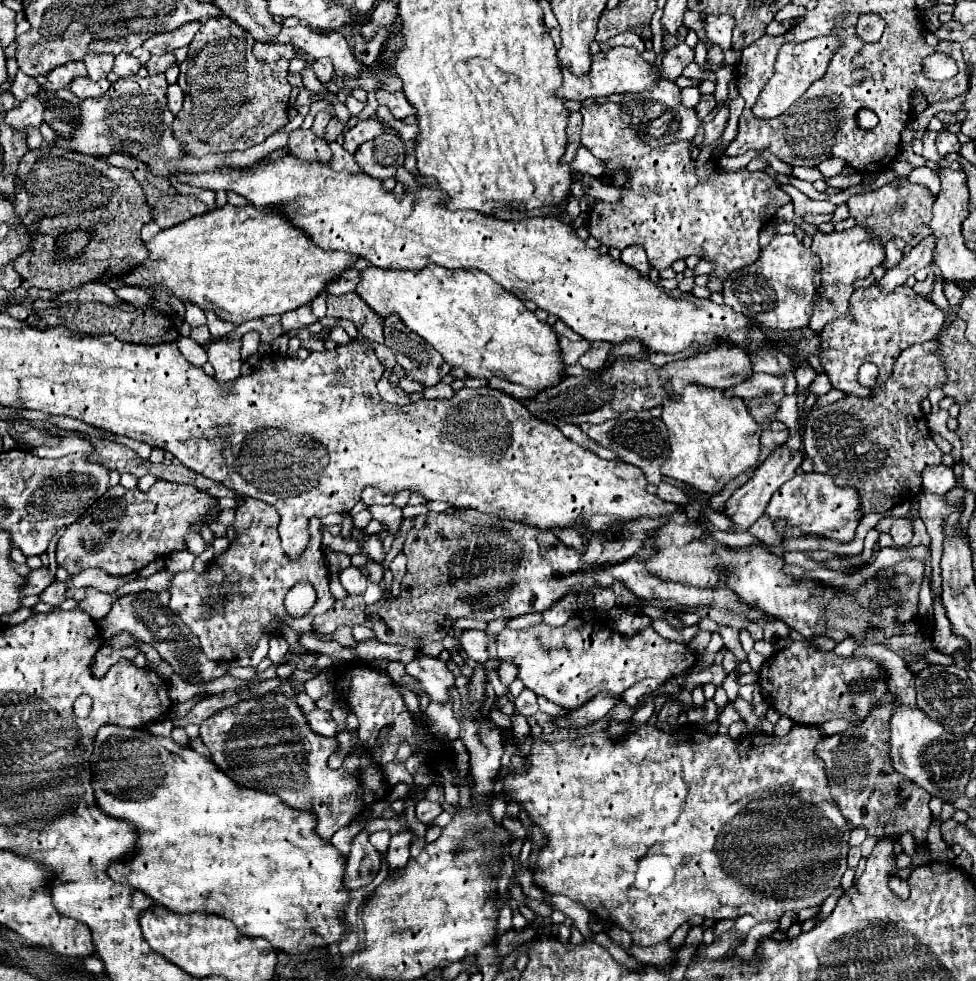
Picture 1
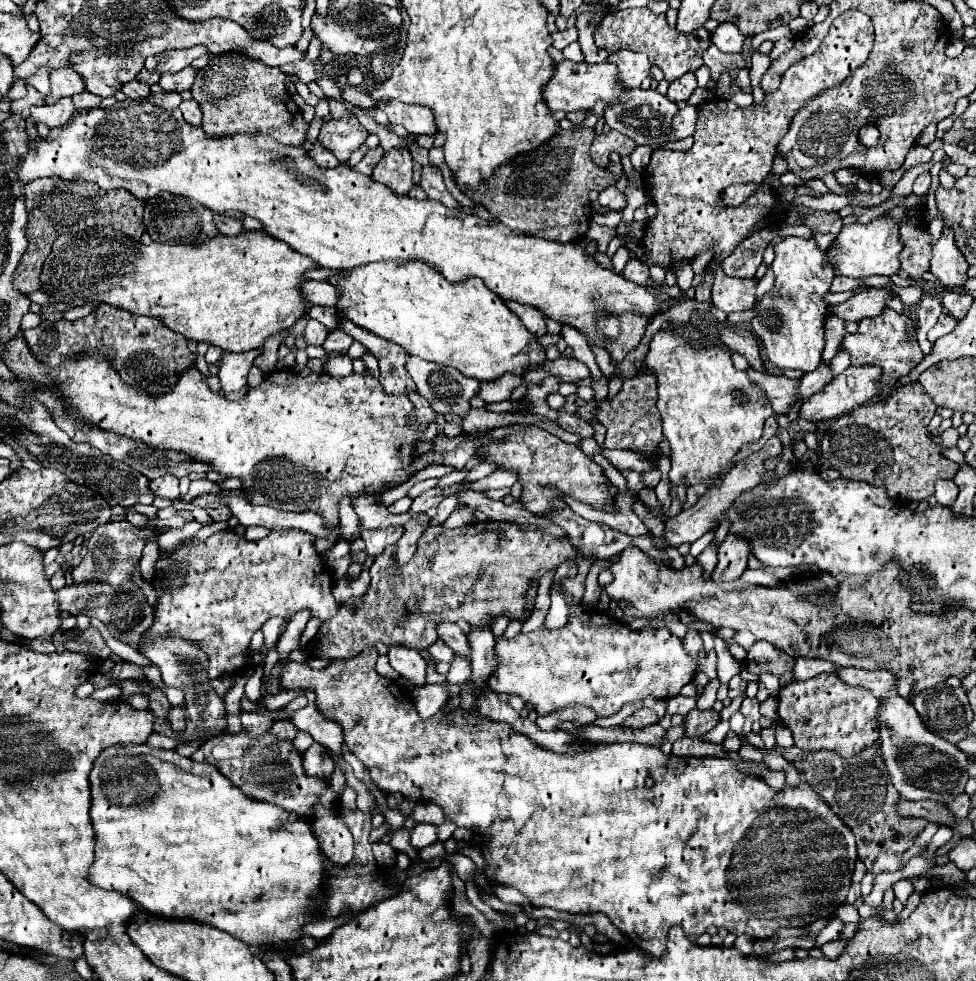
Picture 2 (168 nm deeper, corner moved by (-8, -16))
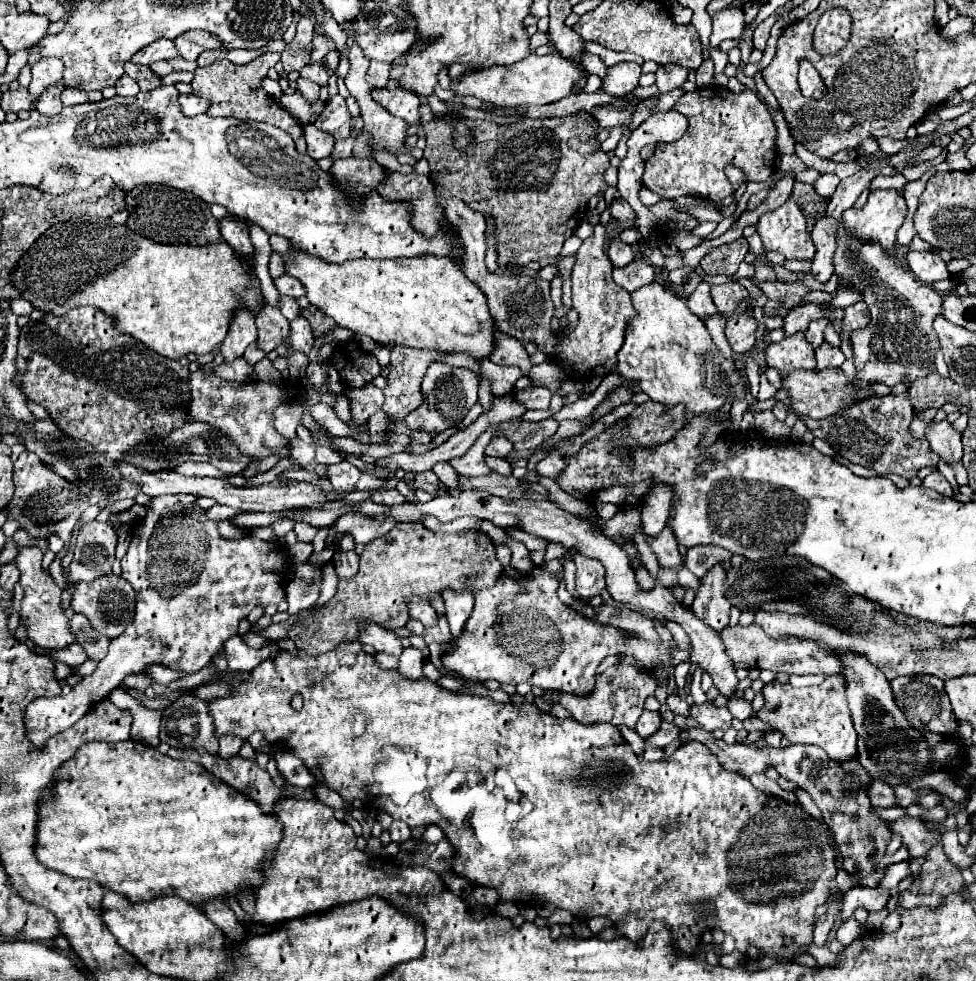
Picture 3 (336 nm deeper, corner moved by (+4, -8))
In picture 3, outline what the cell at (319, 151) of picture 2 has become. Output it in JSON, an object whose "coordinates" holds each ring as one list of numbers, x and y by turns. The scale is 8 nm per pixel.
{"coordinates":[[313,124,303,126,303,132,305,132,305,140,307,140,307,154,311,158,319,160,319,158,331,156,333,144,335,144,335,138,331,134,315,128]]}

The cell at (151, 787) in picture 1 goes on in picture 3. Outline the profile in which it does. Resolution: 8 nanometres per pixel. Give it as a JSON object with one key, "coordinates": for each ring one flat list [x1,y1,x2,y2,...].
{"coordinates":[[127,740,127,742,87,742,83,744,75,756,71,756,67,762,59,766,55,772,51,786,45,788,47,792,39,798,39,820,37,820,37,836,35,836,35,856,37,860,51,870,57,870,61,874,67,874,71,878,85,878,99,882,105,890,113,890,129,898,131,902,147,902,161,896,181,896,187,902,201,906,203,902,211,898,225,898,233,896,237,898,237,886,247,884,249,890,255,890,263,880,265,864,269,864,269,858,275,854,275,846,283,838,283,826,279,824,279,818,275,814,263,814,257,804,251,804,247,796,235,792,233,788,227,788,219,778,211,776,201,764,191,764,189,760,173,760,165,754,161,754,157,748]]}

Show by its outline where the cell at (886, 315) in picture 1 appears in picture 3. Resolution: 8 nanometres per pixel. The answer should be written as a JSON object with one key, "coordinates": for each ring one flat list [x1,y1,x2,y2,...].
{"coordinates":[[859,300,857,304,845,308,845,320,843,320,843,330,841,330,841,338,849,340,849,332,865,328,867,320,871,320,867,316,867,306,863,304,863,300]]}

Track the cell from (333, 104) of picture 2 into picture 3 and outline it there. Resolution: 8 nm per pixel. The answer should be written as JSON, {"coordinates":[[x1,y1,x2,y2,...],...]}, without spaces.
{"coordinates":[[313,62,313,64,307,64,307,66,301,70,301,76,307,78,307,80,315,80,317,84,325,86,325,84,327,84,327,78,329,78,329,72,327,72,327,68,323,66,323,62]]}

